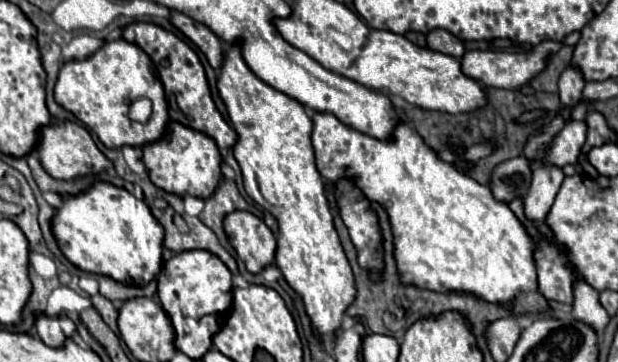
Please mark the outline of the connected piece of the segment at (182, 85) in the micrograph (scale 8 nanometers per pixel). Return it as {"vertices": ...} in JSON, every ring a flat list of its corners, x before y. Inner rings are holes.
{"vertices":[[139,21,129,23,123,29,123,39,133,45,139,45,151,57,151,61,159,73,159,79,165,87,165,97,167,97,167,105,169,105,169,119,179,121,195,131,209,135,211,139,215,139,219,149,229,149,235,145,237,133,217,111,211,91,209,91,209,85,207,85,203,65,201,65,197,53,185,41,181,41,177,35,173,35,171,31,165,31,159,25,139,23]]}

